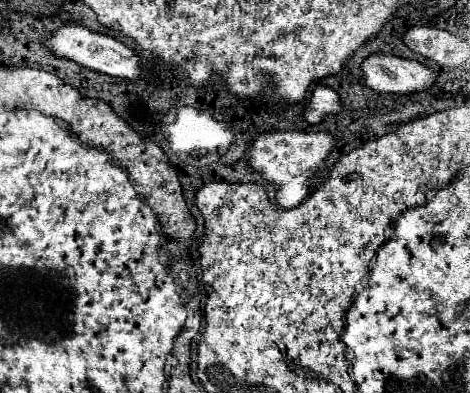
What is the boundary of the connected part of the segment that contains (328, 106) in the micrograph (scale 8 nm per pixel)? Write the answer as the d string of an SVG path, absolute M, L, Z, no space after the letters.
M317 84L311 94L311 100L301 116L309 124L319 124L323 120L323 116L337 114L337 112L341 112L341 102L339 102L339 96L335 94L335 90L331 90L329 86Z

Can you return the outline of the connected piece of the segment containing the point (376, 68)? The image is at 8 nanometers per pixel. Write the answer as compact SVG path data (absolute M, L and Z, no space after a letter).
M371 54L361 64L361 84L377 92L411 94L427 90L437 74L419 62L387 54Z

